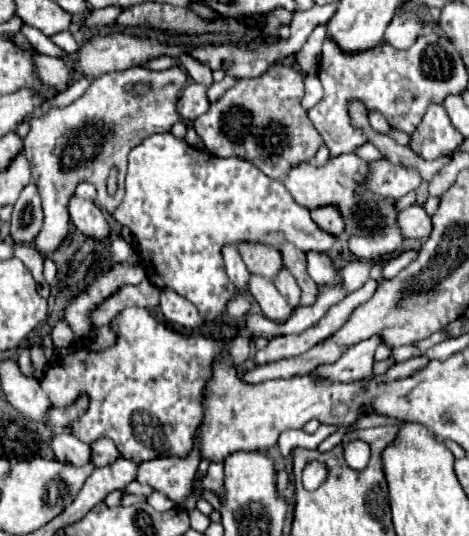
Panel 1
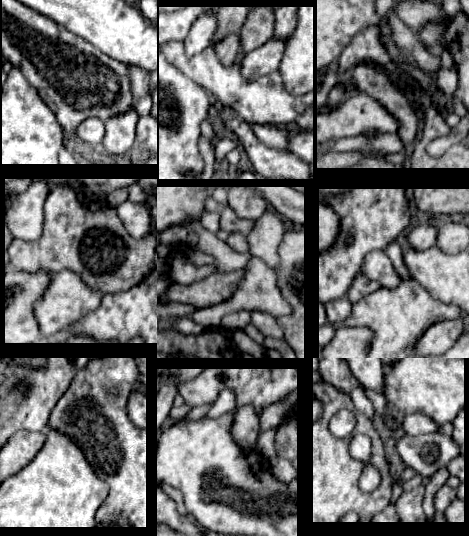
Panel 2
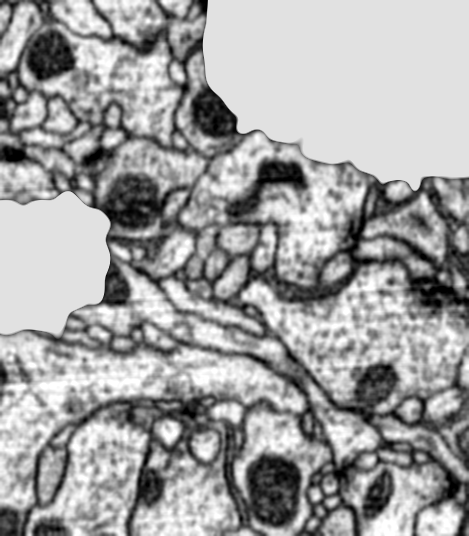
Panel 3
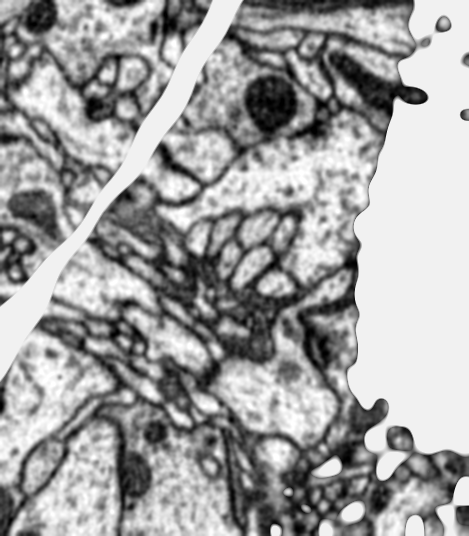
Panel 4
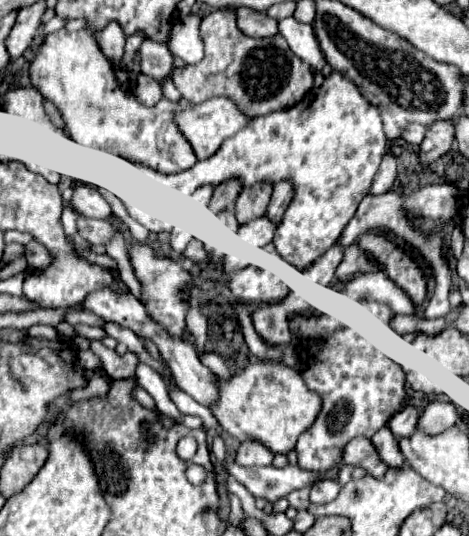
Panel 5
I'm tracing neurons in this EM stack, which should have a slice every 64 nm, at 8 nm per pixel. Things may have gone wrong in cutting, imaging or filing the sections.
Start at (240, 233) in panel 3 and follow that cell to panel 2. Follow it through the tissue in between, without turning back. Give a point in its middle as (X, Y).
(258, 29)

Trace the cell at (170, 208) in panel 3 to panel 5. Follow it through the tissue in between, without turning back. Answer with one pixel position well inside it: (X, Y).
(76, 71)

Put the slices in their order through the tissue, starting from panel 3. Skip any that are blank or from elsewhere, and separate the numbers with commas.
3, 1, 4, 5, 2

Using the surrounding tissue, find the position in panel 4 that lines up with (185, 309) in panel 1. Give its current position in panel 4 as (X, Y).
(327, 286)

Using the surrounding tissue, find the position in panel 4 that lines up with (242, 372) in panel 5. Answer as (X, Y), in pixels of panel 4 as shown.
(260, 368)

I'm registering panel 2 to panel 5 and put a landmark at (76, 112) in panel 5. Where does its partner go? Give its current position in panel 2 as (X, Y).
(205, 501)

